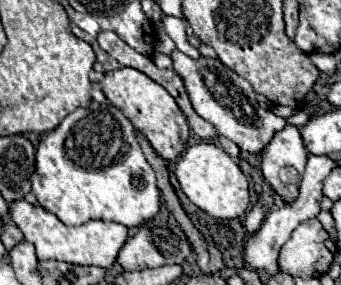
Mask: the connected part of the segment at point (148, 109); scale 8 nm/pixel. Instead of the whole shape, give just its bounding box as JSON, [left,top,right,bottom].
[101,68,189,162]

